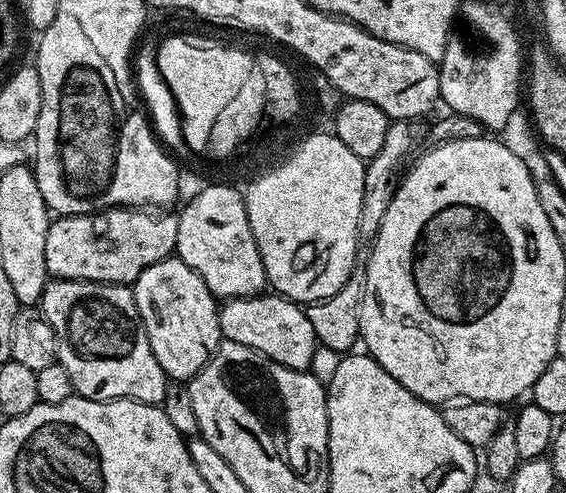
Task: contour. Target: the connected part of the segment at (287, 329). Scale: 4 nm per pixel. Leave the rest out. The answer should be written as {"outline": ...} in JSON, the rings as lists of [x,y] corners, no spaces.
{"outline":[[[262,292],[222,301],[217,315],[219,316],[221,337],[224,341],[247,344],[247,348],[255,348],[255,352],[275,360],[275,364],[283,364],[292,370],[308,370],[311,364],[311,356],[315,356],[319,343],[315,336],[315,328],[311,328],[311,320],[302,303],[293,302],[285,295],[276,292]]]}

